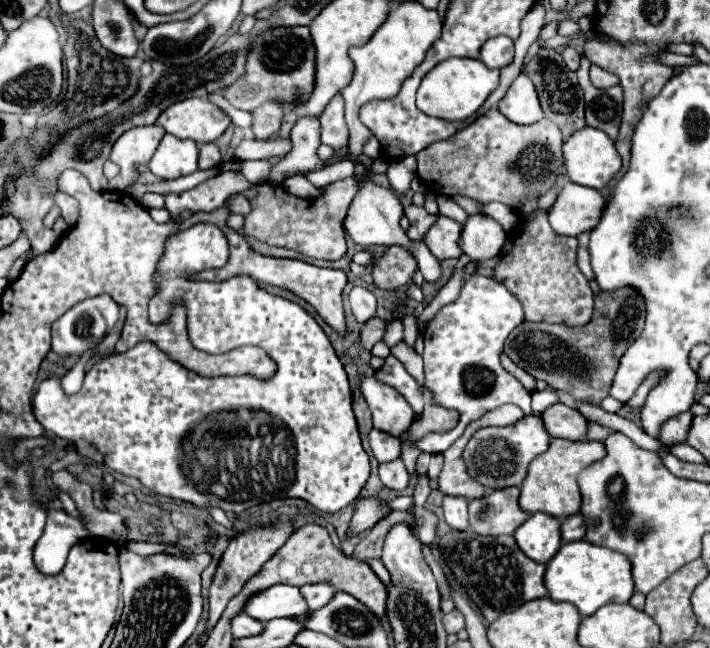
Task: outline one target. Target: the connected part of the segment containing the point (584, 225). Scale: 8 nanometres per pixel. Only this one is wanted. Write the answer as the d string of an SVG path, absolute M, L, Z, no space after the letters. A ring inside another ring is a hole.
M568 181L550 207L548 221L556 233L578 237L582 231L590 231L598 225L604 203L600 191Z

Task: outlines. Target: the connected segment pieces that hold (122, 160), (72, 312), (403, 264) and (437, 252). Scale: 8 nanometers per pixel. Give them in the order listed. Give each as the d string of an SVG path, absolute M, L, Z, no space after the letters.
M158 125L132 127L128 133L118 137L118 141L112 147L110 161L114 161L120 167L120 175L108 183L109 190L124 191L132 183L136 183L140 169L148 165L162 137L164 129L160 129Z
M98 295L86 301L80 301L72 309L68 309L60 319L52 325L52 349L60 355L80 355L86 349L98 345L104 335L116 325L118 321L118 303L112 301L110 295Z
M388 247L388 251L378 257L372 265L374 283L380 289L396 291L400 287L406 287L412 283L416 271L416 261L412 261L412 255L406 249L400 247Z
M440 217L424 235L424 243L428 245L428 249L434 253L434 257L438 257L440 261L450 259L450 257L460 257L462 251L456 245L458 237L460 237L460 229L462 225L448 219L448 217Z

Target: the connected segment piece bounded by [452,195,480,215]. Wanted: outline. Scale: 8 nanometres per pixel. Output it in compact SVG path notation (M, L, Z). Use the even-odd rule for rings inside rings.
M454 195L452 199L454 199L454 203L458 203L468 215L480 211L480 203L478 203L478 201L472 201L472 199L468 199L468 197L460 197L460 195Z

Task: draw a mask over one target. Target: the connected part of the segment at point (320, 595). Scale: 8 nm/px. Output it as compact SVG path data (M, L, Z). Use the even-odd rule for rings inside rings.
M312 583L312 585L304 585L300 587L300 591L304 593L310 609L320 609L324 603L328 603L334 593L336 593L336 587L332 587L330 583Z

